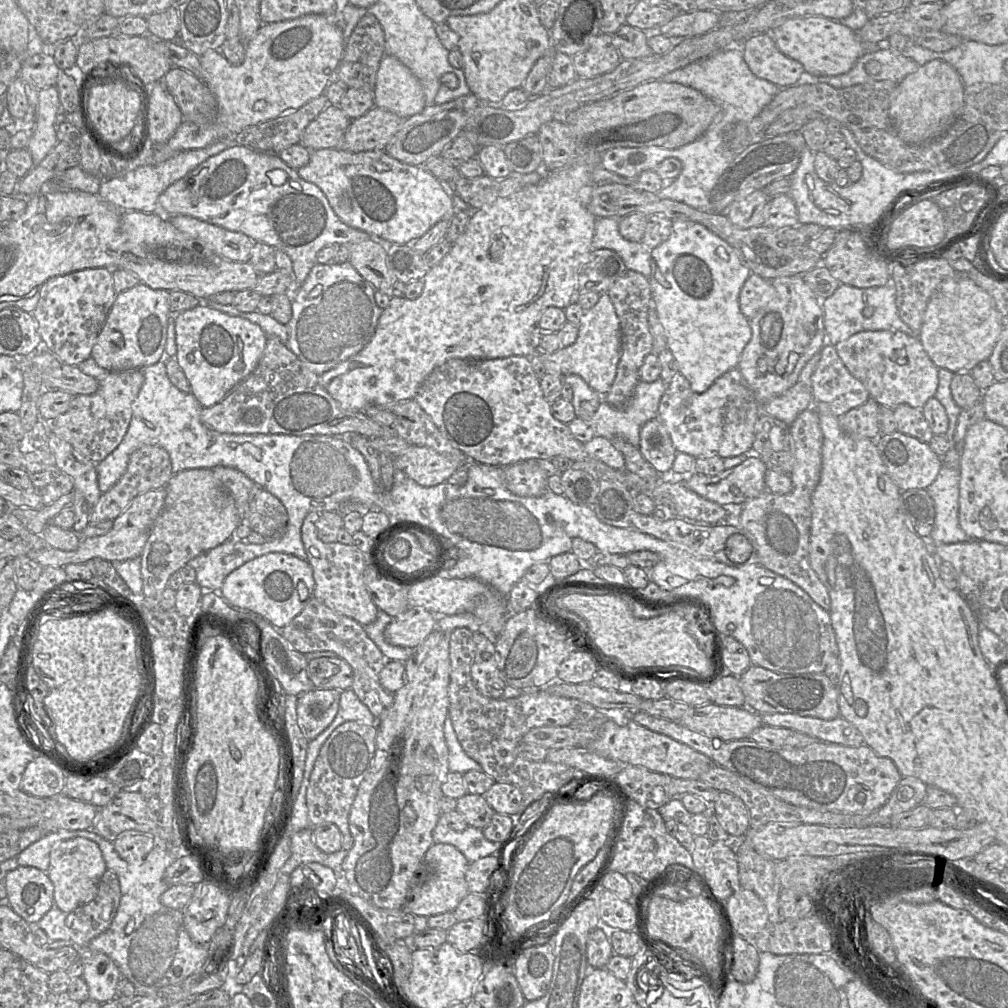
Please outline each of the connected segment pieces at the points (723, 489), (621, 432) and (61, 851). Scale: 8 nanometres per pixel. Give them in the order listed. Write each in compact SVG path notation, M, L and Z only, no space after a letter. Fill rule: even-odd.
M749 456L743 463L724 469L715 476L693 473L684 484L703 498L724 505L742 505L768 491L765 485L767 466L758 456Z
M569 374L563 377L563 382L571 385L573 389L572 404L577 418L586 422L595 432L596 436L605 437L610 441L614 438L623 438L625 441L639 448L640 430L642 426L657 417L660 400L667 389L661 379L647 383L640 381L633 396L622 408L614 408L605 402L604 397L594 391L580 376ZM583 401L590 402L595 408L594 413L587 413L582 407Z
M76 837L56 844L51 850L47 871L54 886L54 904L68 914L91 902L97 896L99 882L106 870L103 854L96 842Z

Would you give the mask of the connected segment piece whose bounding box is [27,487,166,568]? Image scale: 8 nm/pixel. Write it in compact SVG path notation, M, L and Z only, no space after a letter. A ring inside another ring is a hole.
M165 487L151 490L137 496L126 510L114 519L112 528L105 535L92 538L81 537L81 542L74 551L62 551L52 547L46 547L43 550L30 550L27 556L43 568L64 568L68 564L87 563L96 559L102 559L109 562L139 559L149 537L153 523L163 509L165 497Z

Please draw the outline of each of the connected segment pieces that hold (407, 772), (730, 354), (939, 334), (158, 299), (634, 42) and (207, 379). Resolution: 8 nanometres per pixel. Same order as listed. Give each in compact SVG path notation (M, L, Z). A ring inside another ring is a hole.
M436 629L415 649L405 662L405 683L394 694L393 705L386 713L377 719L376 751L372 766L359 785L356 797L349 814L349 828L353 838L353 847L342 863L342 875L348 882L353 894L380 909L403 909L410 898L410 893L416 884L416 877L423 869L423 859L428 849L433 845L432 832L441 816L439 800L443 796L441 786L448 775L448 747L444 738L443 726L449 716L448 688L450 682L449 641L450 633Z
M688 220L672 221L669 238L651 251L649 281L653 305L679 374L688 380L694 393L701 394L708 390L716 379L738 367L743 349L751 339L750 320L740 311L739 294L752 272L734 247L704 225Z
M966 275L948 277L934 290L924 313L918 339L938 368L970 373L981 361L988 360L1003 330L993 299Z
M140 282L116 294L106 321L93 345L91 357L101 368L112 371L143 369L166 357L169 291L152 289Z
M627 23L612 34L612 39L614 46L625 60L646 58L654 55L648 45L648 33Z
M202 303L176 315L175 331L175 359L190 384L190 392L202 408L209 408L220 402L254 371L268 338L258 324L229 316Z

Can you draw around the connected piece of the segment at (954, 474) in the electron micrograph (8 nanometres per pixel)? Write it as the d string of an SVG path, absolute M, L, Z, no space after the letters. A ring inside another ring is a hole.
M960 461L956 462L943 462L942 468L934 480L934 482L926 488L929 495L934 501L935 504L935 523L933 527L933 531L931 532L931 539L932 539L932 546L935 544L953 544L959 542L967 542L970 540L978 540L978 539L971 539L960 527L959 524L959 492L960 492Z

